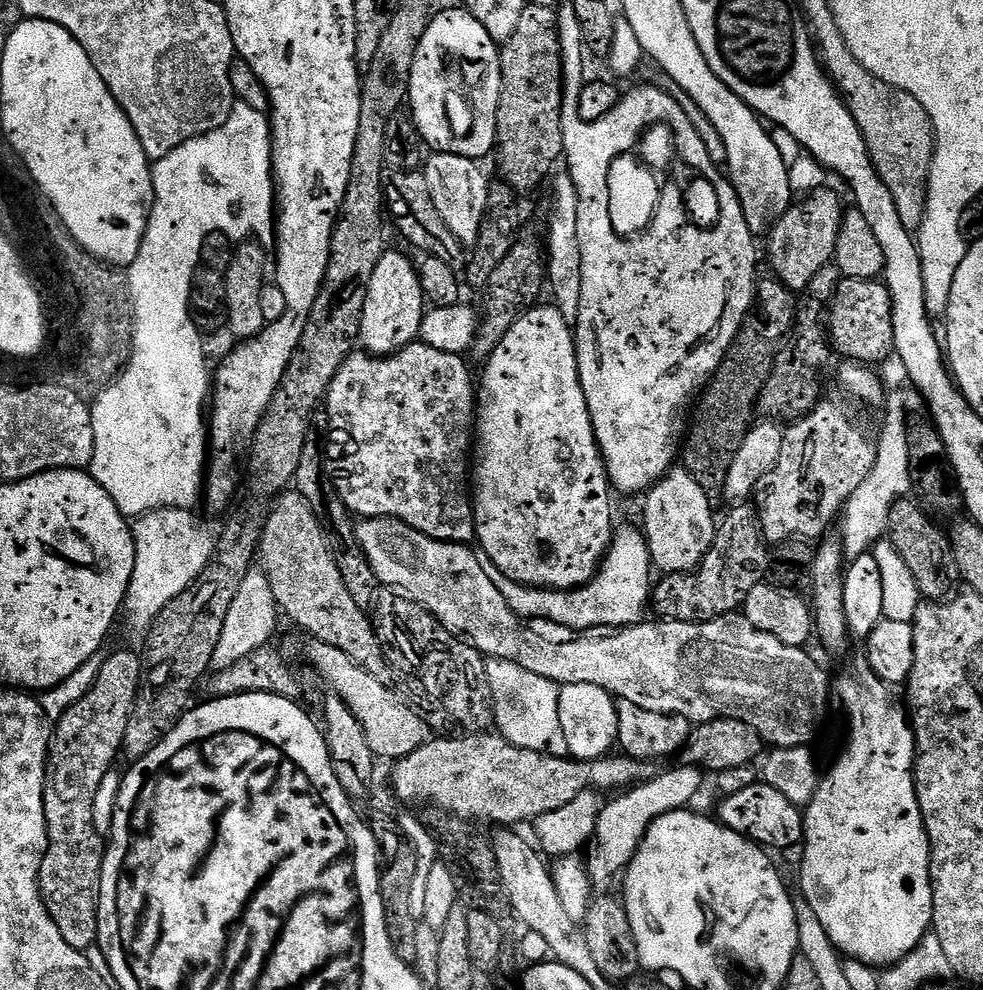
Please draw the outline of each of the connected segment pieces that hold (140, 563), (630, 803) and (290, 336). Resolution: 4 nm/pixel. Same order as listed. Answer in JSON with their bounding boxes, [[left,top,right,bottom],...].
[[126,508,217,630],[586,765,704,884],[206,312,304,512]]

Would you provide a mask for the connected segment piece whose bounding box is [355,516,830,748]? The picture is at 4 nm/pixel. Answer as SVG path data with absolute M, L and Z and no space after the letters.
M370 516L361 519L355 525L356 540L360 544L360 549L366 554L366 558L370 562L370 566L374 570L377 581L381 585L389 584L389 589L395 590L397 593L403 594L409 600L425 608L429 614L435 618L444 629L452 633L453 636L469 643L481 656L491 658L493 660L505 660L506 662L514 662L518 666L522 666L524 670L530 670L532 674L538 674L547 680L553 680L561 686L565 684L577 684L578 682L587 682L589 686L602 686L602 690L611 692L617 701L625 700L626 702L634 702L634 706L642 706L642 710L654 710L662 714L670 714L671 716L681 716L696 724L705 724L711 720L741 720L750 726L754 726L754 730L758 730L758 734L764 737L764 743L768 746L777 748L803 748L811 745L812 739L820 732L820 720L824 720L828 716L828 696L830 700L830 676L820 669L820 664L812 656L807 656L804 648L795 648L794 646L786 646L786 642L778 642L778 638L774 638L765 632L759 632L753 624L751 624L743 614L729 614L727 616L719 616L713 620L707 620L701 624L690 622L678 622L677 620L657 619L656 624L648 624L649 622L641 622L632 625L631 628L621 628L613 631L611 634L596 634L593 640L571 640L571 635L562 635L561 629L555 624L551 624L549 620L527 620L520 616L506 602L506 598L502 598L502 590L498 590L498 586L494 586L494 582L490 582L490 578L486 578L486 574L482 570L482 562L480 556L477 555L467 544L451 544L445 540L435 540L426 534L422 534L418 530L411 528L406 522L396 520L393 516Z

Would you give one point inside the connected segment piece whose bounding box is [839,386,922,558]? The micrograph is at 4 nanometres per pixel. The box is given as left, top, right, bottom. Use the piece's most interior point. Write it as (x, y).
(866, 514)

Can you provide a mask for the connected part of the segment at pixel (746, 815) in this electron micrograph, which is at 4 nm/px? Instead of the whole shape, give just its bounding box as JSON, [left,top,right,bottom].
[718,782,804,849]

